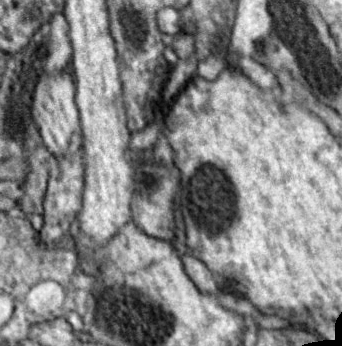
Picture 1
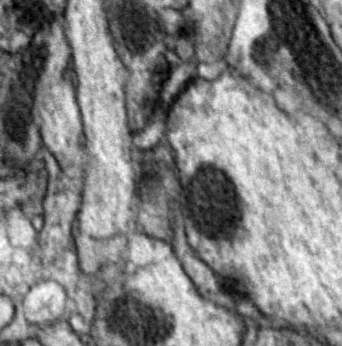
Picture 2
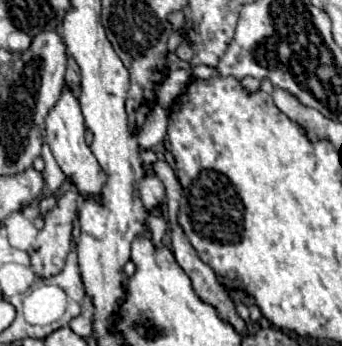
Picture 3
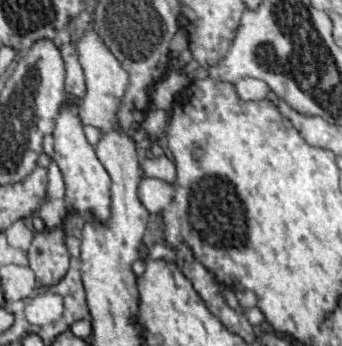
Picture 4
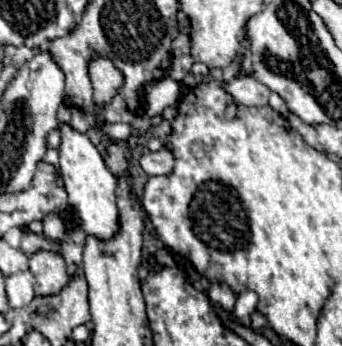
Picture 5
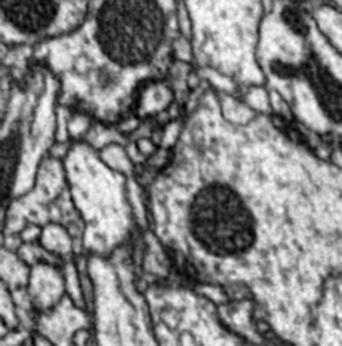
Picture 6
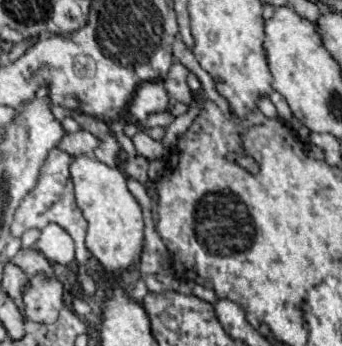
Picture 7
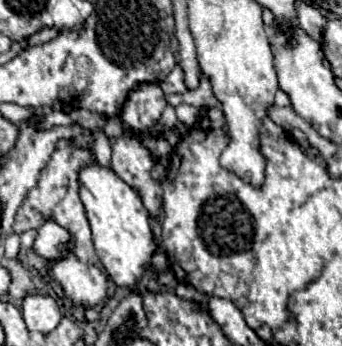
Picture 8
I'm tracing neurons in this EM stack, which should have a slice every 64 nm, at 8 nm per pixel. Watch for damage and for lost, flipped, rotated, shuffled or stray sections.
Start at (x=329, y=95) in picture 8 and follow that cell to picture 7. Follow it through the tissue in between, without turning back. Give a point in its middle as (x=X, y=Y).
(x=311, y=79)

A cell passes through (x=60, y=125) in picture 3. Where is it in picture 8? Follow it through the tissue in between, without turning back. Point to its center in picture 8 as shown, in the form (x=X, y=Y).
(x=121, y=228)

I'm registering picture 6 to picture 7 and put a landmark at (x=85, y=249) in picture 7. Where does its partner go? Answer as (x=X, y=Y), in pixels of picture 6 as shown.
(x=85, y=249)

